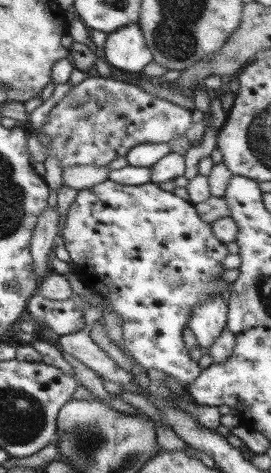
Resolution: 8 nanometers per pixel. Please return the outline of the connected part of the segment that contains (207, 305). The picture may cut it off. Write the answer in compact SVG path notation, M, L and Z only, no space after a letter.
M224 295L209 297L191 311L191 317L187 319L187 327L193 332L199 348L209 347L225 329L227 316L225 299Z

